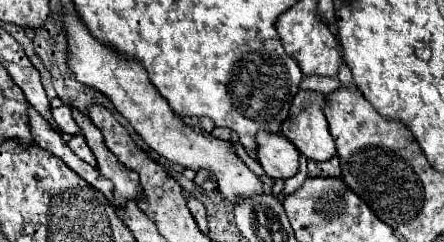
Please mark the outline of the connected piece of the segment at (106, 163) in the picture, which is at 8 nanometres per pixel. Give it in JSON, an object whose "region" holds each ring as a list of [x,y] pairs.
{"region":[[[72,108],[72,116],[74,116],[76,124],[80,126],[82,136],[88,142],[92,154],[98,160],[98,170],[102,172],[102,176],[106,176],[108,180],[114,182],[114,200],[118,204],[122,204],[126,200],[138,198],[142,194],[142,188],[138,184],[138,176],[134,172],[130,172],[122,162],[116,160],[116,156],[106,148],[100,130],[86,116],[82,116],[82,112]]]}

